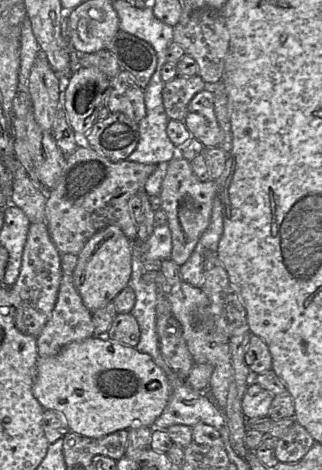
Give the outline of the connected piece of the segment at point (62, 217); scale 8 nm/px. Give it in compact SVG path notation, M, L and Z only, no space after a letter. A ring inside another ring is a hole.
M78 146L66 156L66 165L58 185L47 198L46 224L61 254L78 255L86 242L109 225L118 226L131 241L137 240L137 225L129 212L129 199L143 190L157 164L123 160L112 162L90 146Z

